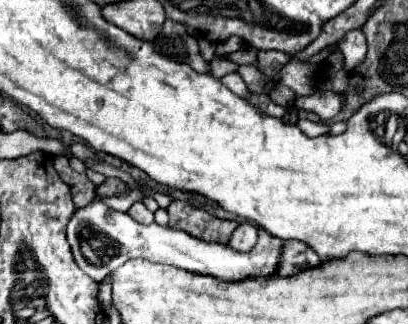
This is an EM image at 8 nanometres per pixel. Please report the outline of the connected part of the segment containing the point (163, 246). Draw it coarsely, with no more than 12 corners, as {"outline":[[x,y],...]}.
{"outline":[[99,202],[67,224],[77,266],[103,282],[131,258],[225,282],[271,278],[283,240],[249,252],[139,224]]}

